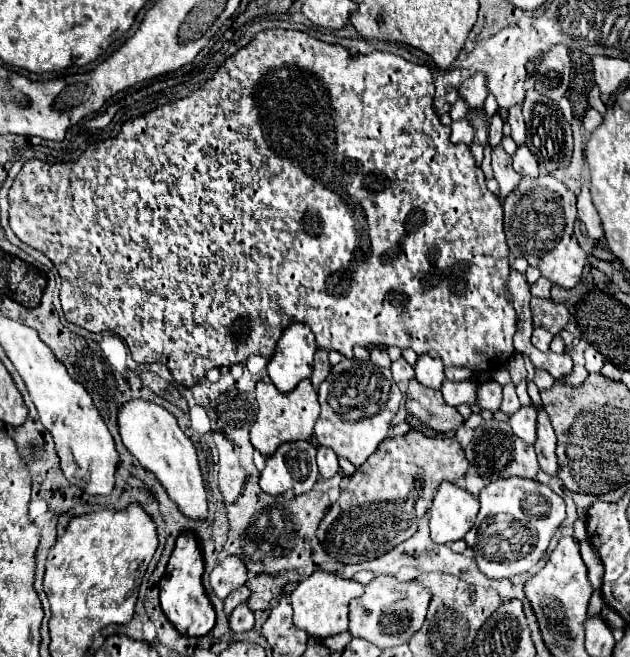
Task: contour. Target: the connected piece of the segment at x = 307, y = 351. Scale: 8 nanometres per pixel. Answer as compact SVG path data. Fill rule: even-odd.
M295 322L283 330L275 354L267 364L269 378L279 392L289 392L303 378L309 378L315 352L315 336L307 324Z

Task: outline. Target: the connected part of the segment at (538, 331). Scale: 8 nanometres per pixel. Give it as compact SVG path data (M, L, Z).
M535 328L535 330L533 330L533 338L531 338L531 342L535 342L535 348L537 348L537 350L547 352L551 340L553 340L553 336L551 336L545 328Z

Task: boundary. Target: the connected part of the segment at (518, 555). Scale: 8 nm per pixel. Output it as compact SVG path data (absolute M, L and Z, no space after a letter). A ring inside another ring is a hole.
M513 476L491 482L481 490L479 502L479 516L465 542L477 554L479 570L489 578L527 574L545 556L553 534L565 520L565 500L537 480Z

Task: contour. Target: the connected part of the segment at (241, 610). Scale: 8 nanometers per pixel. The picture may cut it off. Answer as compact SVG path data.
M247 604L237 606L229 614L229 626L233 632L247 632L253 628L253 624L255 624L255 618L253 618L253 612L247 608Z

